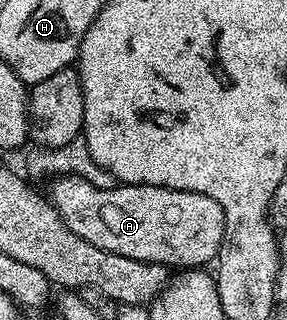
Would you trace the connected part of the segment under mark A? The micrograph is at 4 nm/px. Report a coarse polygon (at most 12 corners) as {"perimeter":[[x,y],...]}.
{"perimeter":[[61,175],[49,198],[97,249],[203,269],[225,213],[205,193]]}

